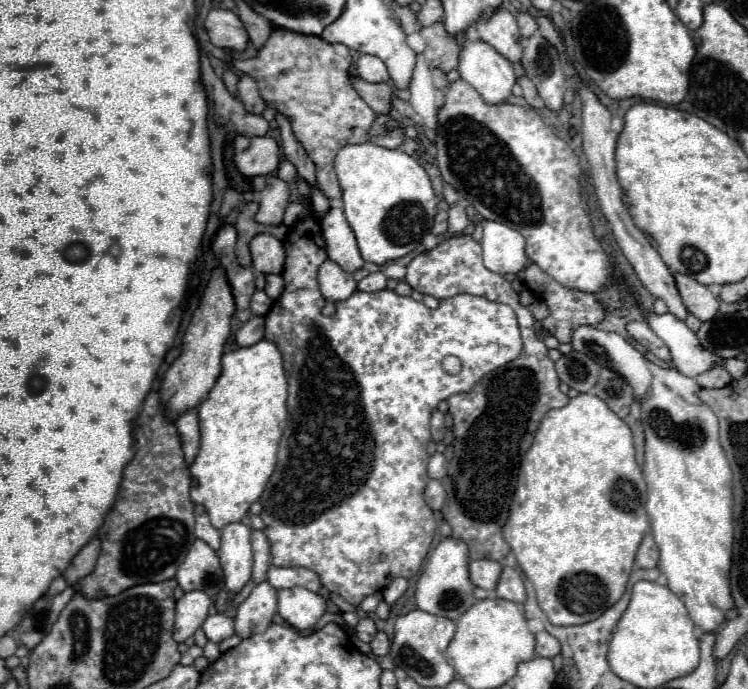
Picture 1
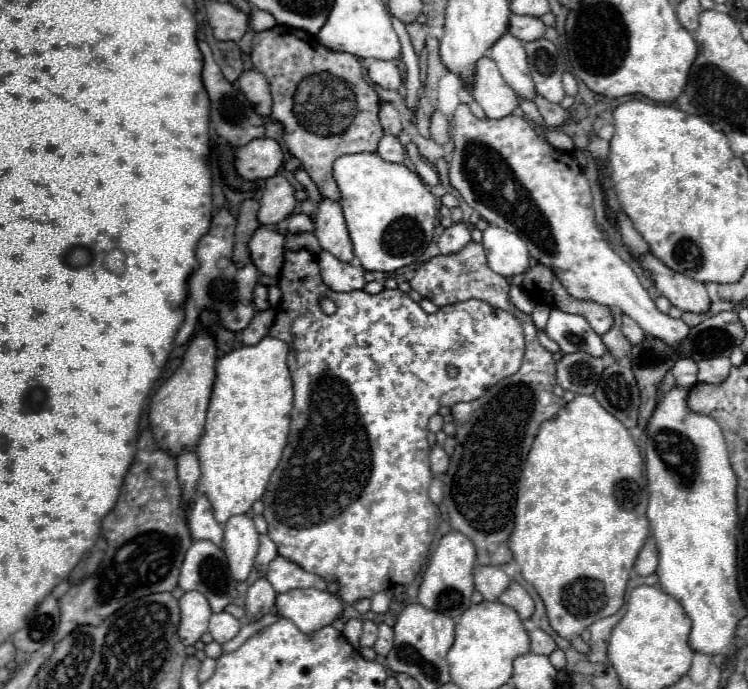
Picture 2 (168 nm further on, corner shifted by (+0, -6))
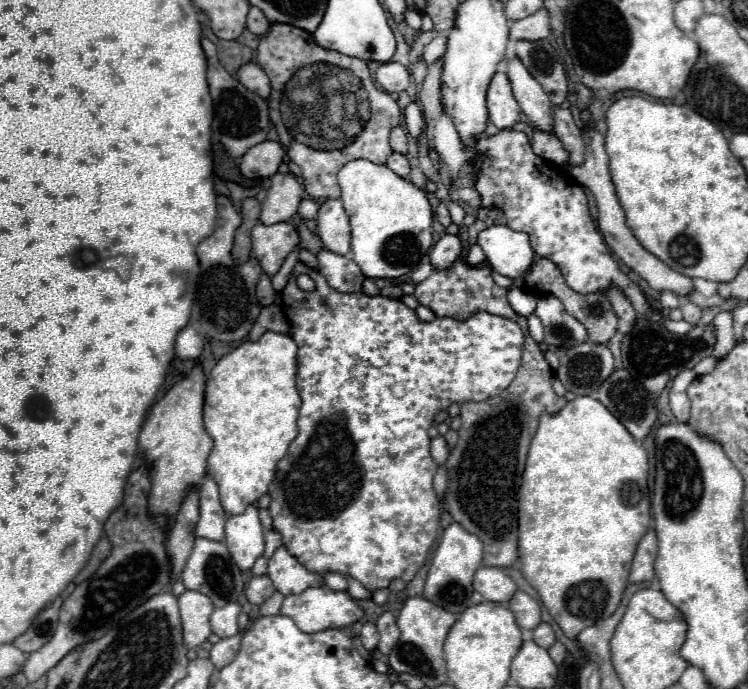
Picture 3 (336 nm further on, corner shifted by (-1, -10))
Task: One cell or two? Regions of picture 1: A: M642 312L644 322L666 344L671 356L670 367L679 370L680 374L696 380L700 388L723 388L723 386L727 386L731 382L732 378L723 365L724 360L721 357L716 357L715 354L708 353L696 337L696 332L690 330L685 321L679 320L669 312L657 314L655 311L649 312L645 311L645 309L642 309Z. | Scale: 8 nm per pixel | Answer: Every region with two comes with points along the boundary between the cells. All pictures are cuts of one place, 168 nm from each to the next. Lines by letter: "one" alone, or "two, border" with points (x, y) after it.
A: two, border (722, 364), (709, 367), (694, 379)

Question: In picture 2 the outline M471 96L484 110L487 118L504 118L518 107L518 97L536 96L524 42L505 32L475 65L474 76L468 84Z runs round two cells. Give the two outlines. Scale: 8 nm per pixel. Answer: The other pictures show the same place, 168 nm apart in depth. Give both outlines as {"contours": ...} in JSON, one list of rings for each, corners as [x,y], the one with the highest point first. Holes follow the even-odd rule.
{"contours":[[[[505,32],[486,52],[495,61],[503,79],[515,90],[517,97],[536,96],[524,42]]],[[[488,56],[476,62],[474,76],[468,86],[471,96],[487,118],[504,118],[518,107],[517,93],[503,79],[495,61]]]]}

